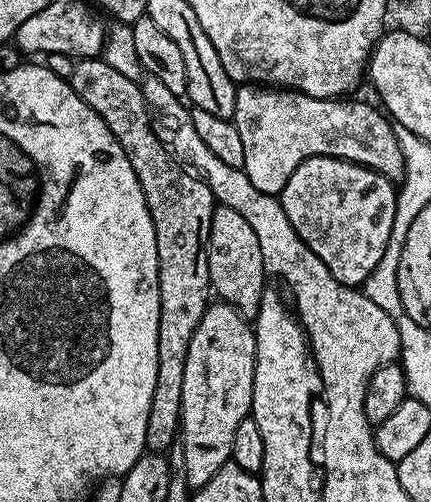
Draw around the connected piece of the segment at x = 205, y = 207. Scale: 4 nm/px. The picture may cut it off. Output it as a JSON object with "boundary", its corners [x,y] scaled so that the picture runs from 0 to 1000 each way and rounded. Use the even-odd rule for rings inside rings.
{"boundary":[[[232,112],[172,120],[169,145],[155,159],[160,167],[167,169],[172,181],[183,189],[183,197],[193,197],[193,205],[202,205],[202,213],[211,213],[211,221],[220,221],[220,229],[230,229],[230,237],[239,237],[239,245],[248,245],[258,269],[267,269],[267,277],[276,277],[276,293],[285,293],[285,303],[295,307],[295,319],[302,321],[304,333],[313,339],[313,349],[323,357],[323,373],[332,373],[332,388],[341,396],[341,420],[350,420],[350,444],[360,452],[360,484],[364,486],[364,506],[369,508],[369,596],[374,598],[374,618],[369,620],[369,739],[360,747],[360,787],[350,787],[350,819],[341,819],[341,875],[336,876],[336,890],[348,902],[383,902],[397,892],[401,878],[413,876],[420,861],[425,731],[434,727],[434,691],[443,691],[443,667],[452,667],[452,651],[462,651],[462,635],[471,635],[478,614],[490,600],[490,570],[485,566],[485,542],[480,540],[480,508],[485,506],[490,436],[499,422],[494,384],[480,373],[480,365],[471,365],[455,345],[441,341],[432,331],[422,329],[418,321],[404,315],[381,279],[371,281],[371,277],[364,275],[367,259],[360,255],[360,249],[360,259],[355,259],[355,249],[346,243],[350,219],[346,211],[336,207],[336,191],[327,185],[327,173],[320,163],[295,157],[295,149],[283,149],[281,143],[267,141],[267,133],[258,133],[258,125],[248,125]]]}

